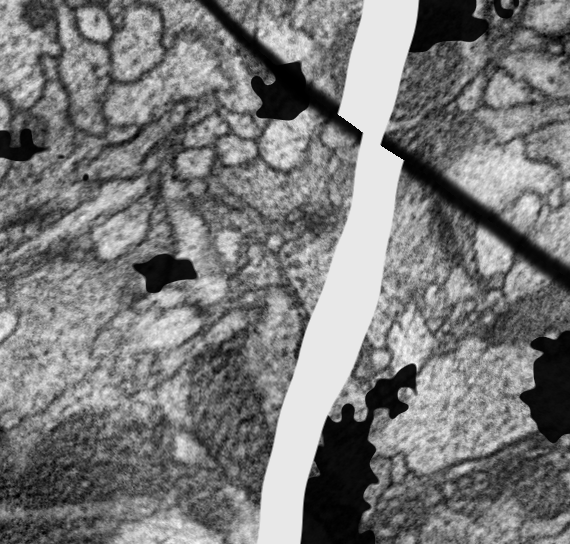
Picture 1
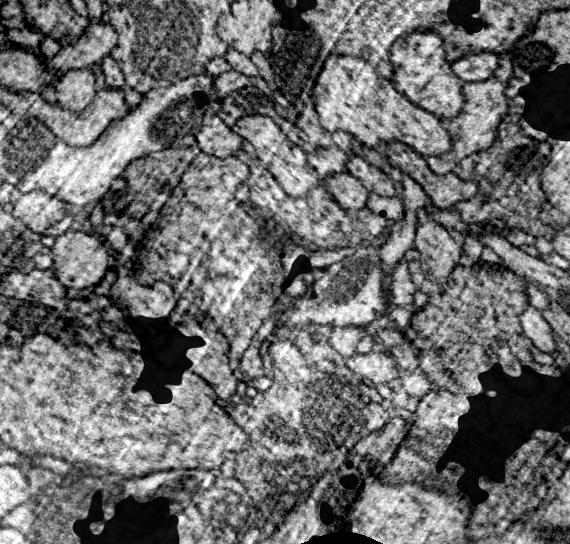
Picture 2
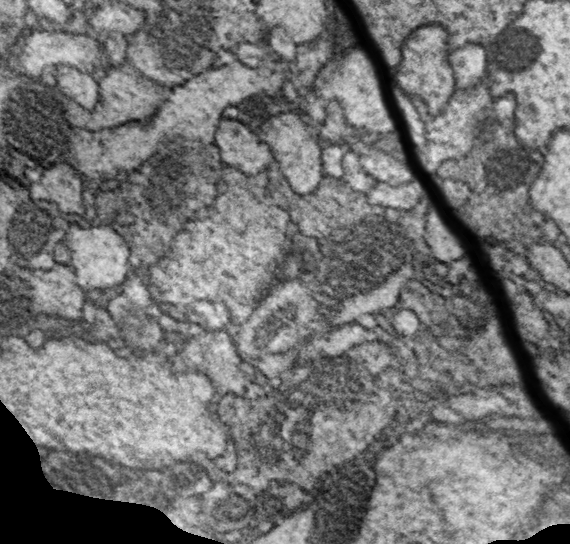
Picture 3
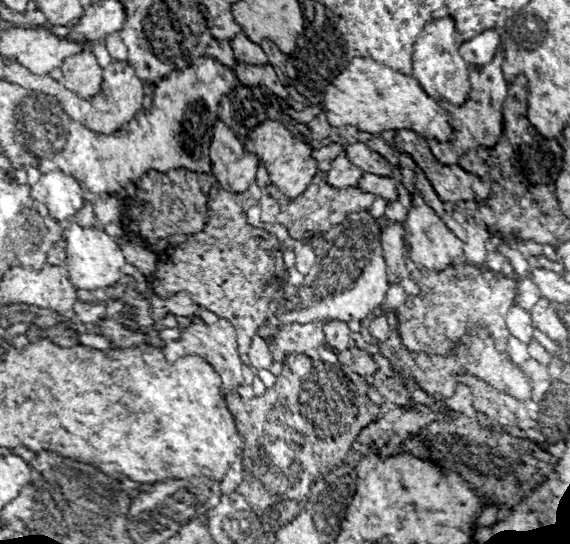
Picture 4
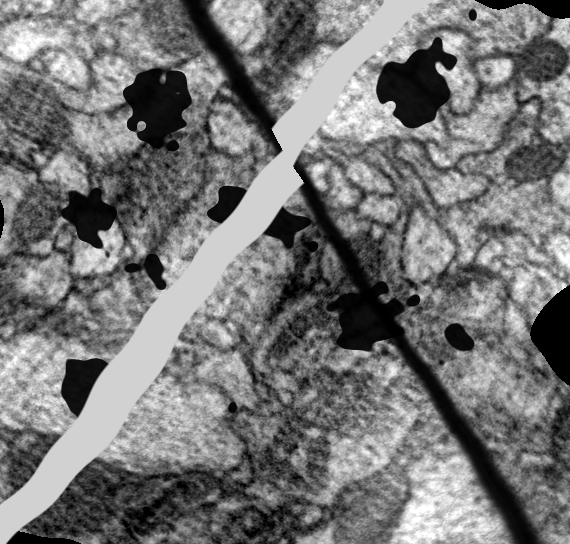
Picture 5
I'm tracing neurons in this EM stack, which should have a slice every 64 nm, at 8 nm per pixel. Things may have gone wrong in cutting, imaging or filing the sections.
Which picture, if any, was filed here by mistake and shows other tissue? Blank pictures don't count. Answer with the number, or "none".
none

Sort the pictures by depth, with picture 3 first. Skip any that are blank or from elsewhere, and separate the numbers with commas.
3, 5, 4, 2, 1

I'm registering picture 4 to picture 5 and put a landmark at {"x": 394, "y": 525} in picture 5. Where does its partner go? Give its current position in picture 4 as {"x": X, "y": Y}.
{"x": 346, "y": 519}

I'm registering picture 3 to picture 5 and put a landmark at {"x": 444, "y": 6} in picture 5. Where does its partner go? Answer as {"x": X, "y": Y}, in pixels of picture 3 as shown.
{"x": 422, "y": 5}

